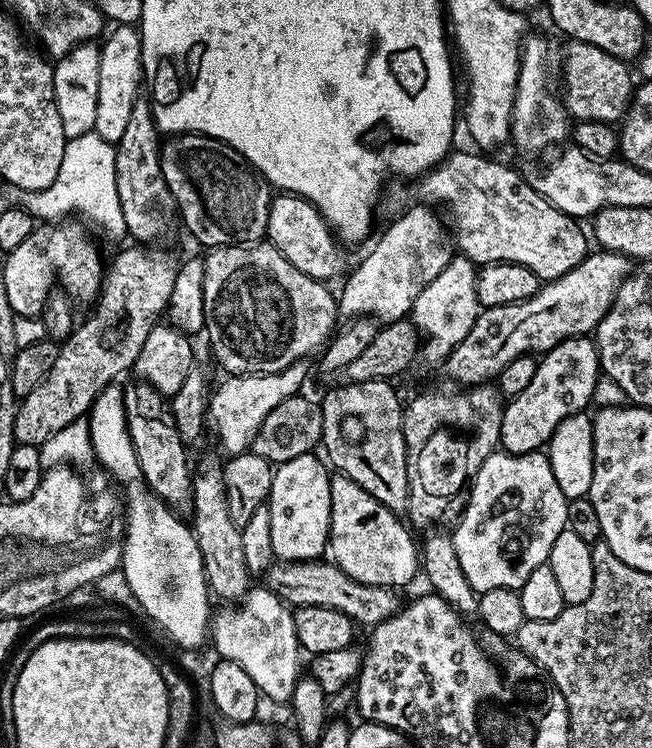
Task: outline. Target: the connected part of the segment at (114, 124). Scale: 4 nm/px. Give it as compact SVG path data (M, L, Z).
M121 24L113 29L112 33L109 31L103 37L104 44L99 45L98 114L94 118L94 130L102 138L106 138L106 142L110 142L114 146L122 138L122 133L126 131L130 110L134 110L134 102L141 95L142 49L140 33L133 25Z

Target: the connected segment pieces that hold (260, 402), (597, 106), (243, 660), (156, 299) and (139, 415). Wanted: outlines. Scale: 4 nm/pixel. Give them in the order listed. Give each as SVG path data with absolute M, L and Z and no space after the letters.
M307 363L292 364L286 370L274 374L251 373L247 376L235 374L225 375L220 385L215 385L211 393L207 419L216 427L216 436L220 444L225 448L225 453L235 454L237 452L249 451L250 445L256 432L262 426L266 414L278 406L278 402L286 402L286 398L297 395L308 376Z
M589 44L567 45L564 52L564 92L562 99L569 117L581 120L600 120L603 124L615 125L623 121L628 105L632 103L634 83L628 73L629 65L625 61L614 58L614 54L606 54L606 50L598 50L598 46Z
M267 586L249 587L238 606L224 606L210 620L210 644L216 647L221 660L233 660L254 678L261 697L287 705L301 675L302 649L294 630L293 609Z
M132 246L136 248L124 248L116 257L113 258L112 264L110 260L110 265L106 270L106 279L102 285L98 299L95 301L94 309L96 308L96 313L93 316L88 316L84 321L82 319L77 323L72 329L66 343L59 349L57 354L57 361L54 362L54 366L50 367L49 373L46 374L44 380L38 382L34 386L34 390L31 390L30 394L26 394L20 400L20 409L18 410L18 418L14 418L14 434L16 435L17 444L34 444L42 445L48 441L50 437L54 434L58 434L58 430L62 430L62 426L70 426L70 422L81 419L91 409L92 404L98 398L98 394L103 388L108 387L109 384L119 381L120 375L124 371L135 369L136 359L138 354L142 354L142 346L146 342L146 338L150 334L150 330L153 326L161 323L162 317L168 308L168 302L170 300L170 290L174 290L174 278L176 277L176 270L178 267L178 260L175 260L168 252L162 252L160 249L156 248L158 246Z
M136 382L133 388L124 388L124 408L128 412L128 429L134 442L143 483L163 504L177 513L187 513L192 506L194 472L188 469L189 449L180 439L175 423L166 415L165 397L150 385Z

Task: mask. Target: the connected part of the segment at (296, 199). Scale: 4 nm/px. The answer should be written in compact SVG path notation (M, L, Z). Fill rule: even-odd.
M273 195L266 240L283 254L286 262L290 262L290 266L298 266L298 270L302 270L302 274L310 278L321 282L332 282L335 276L345 275L344 252L340 249L343 247L338 243L333 229L329 228L319 210L301 196Z

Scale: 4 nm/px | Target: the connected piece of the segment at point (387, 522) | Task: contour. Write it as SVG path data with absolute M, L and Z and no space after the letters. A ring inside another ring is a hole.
M339 474L332 476L330 482L330 530L328 548L331 563L341 569L350 579L358 583L373 584L374 587L395 589L396 584L408 584L418 576L418 544L412 541L413 533L401 517L390 511L374 494L366 494L358 482Z

